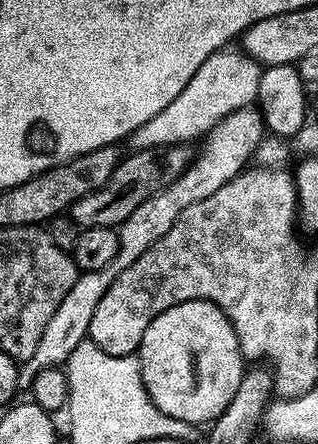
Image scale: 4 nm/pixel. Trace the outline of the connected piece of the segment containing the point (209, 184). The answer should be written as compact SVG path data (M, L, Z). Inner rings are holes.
M254 105L236 109L236 113L228 113L228 117L221 119L210 132L206 133L200 145L202 147L199 153L197 151L193 156L189 168L160 194L144 201L118 228L119 249L112 257L112 261L104 265L104 269L79 274L72 289L68 289L64 301L60 301L56 313L52 313L52 321L48 321L48 329L44 329L40 342L36 345L36 353L32 353L32 357L19 366L19 388L29 388L36 373L40 373L40 369L62 367L72 349L87 342L92 313L96 313L96 305L100 305L100 297L104 297L112 281L116 281L121 271L128 269L128 265L132 265L156 240L168 233L184 209L210 197L212 193L228 185L228 181L232 181L242 171L247 170L248 164L257 156L258 146L266 134L267 127L263 122L262 112Z

